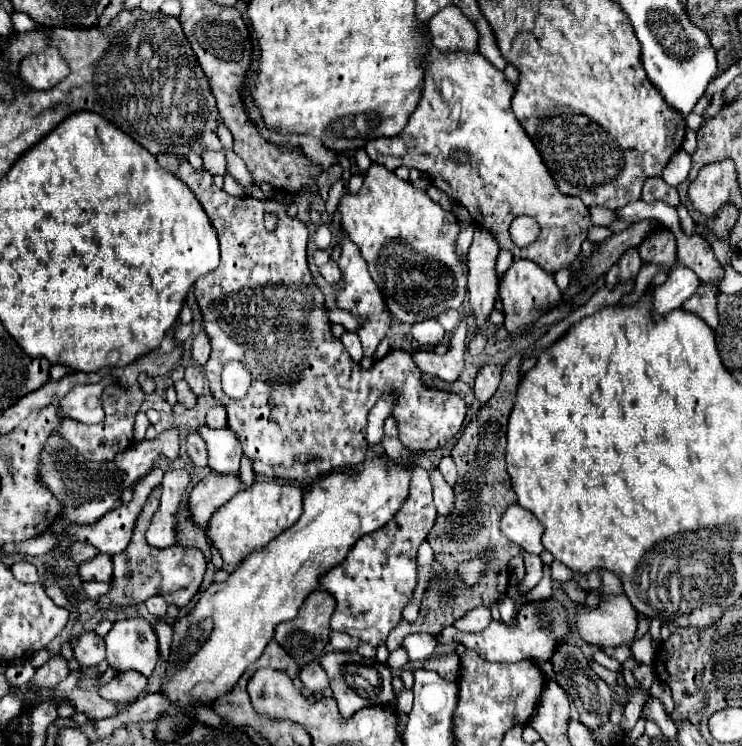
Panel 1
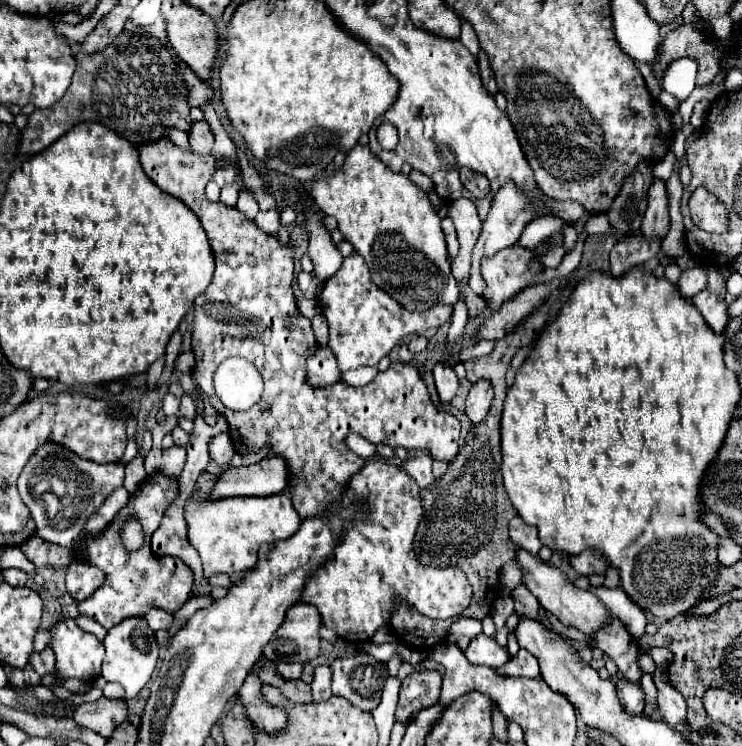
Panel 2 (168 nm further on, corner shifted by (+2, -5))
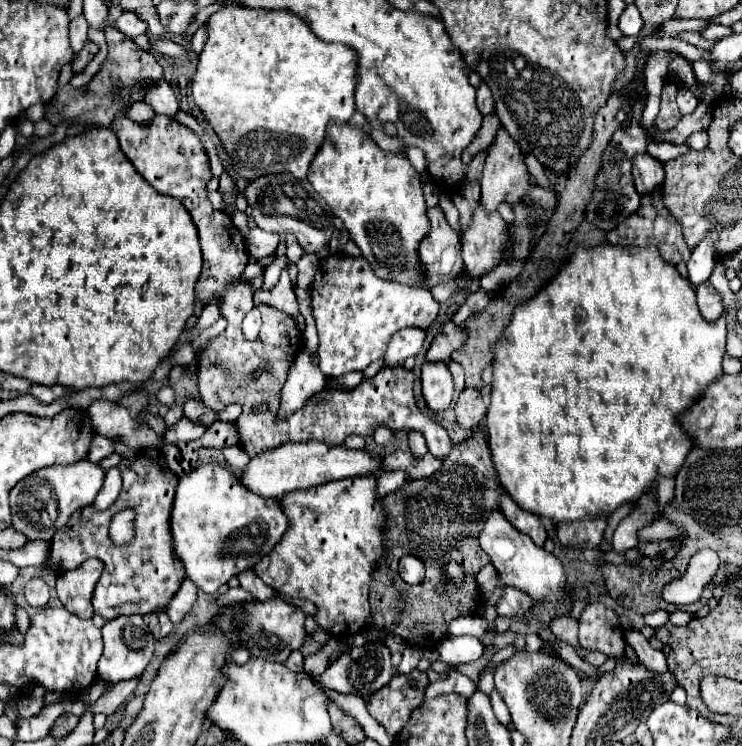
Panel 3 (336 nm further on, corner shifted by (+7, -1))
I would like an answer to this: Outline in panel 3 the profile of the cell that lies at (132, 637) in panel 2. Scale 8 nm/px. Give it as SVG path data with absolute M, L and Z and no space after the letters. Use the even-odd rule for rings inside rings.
M121 615L103 627L103 641L105 651L99 659L99 677L111 683L117 681L129 681L135 677L141 677L145 667L149 665L153 657L153 645L155 639L147 627L147 621L143 615Z

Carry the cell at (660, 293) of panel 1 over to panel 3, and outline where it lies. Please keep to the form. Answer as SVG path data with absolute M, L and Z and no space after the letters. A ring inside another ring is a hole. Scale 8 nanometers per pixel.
M707 233L707 237L693 249L691 259L687 261L687 271L689 271L687 279L693 287L707 281L717 263L715 247L713 247L715 241L717 241L717 233Z

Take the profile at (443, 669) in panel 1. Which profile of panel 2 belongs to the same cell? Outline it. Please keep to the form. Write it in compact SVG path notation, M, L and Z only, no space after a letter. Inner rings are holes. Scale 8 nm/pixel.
M422 671L408 675L400 687L396 721L408 723L414 713L438 703L440 687L442 687L442 675L438 671Z

